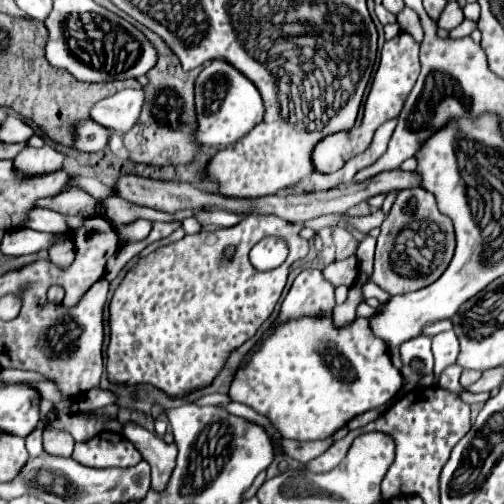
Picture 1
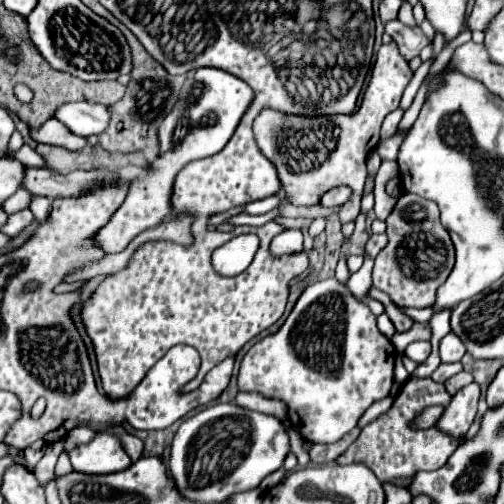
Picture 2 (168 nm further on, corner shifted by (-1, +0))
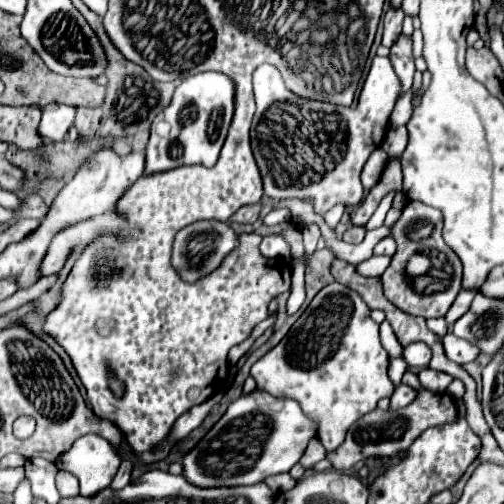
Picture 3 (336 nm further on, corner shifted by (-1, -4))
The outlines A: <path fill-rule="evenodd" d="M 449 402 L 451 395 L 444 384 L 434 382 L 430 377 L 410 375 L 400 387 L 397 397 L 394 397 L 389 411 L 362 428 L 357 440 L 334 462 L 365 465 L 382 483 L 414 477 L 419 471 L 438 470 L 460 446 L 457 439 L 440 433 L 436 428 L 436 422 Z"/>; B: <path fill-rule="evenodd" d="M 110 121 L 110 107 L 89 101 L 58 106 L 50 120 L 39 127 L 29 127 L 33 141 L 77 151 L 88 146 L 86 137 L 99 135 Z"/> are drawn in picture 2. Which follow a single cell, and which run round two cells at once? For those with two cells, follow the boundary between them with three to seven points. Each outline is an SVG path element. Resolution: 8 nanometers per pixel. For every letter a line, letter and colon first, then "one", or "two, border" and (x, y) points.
A: two, border (444, 407), (440, 404), (427, 405), (412, 420), (414, 428), (435, 425)
B: two, border (52, 117), (77, 136), (85, 137)

